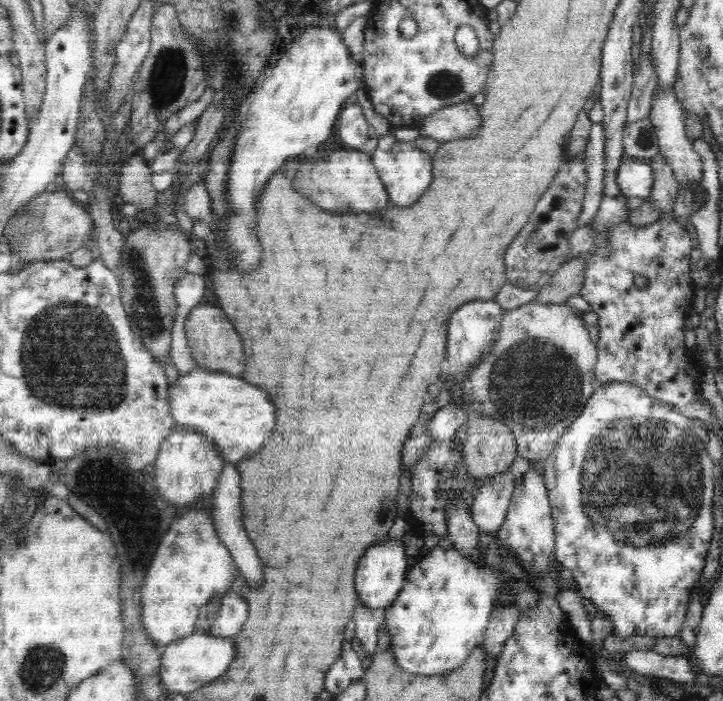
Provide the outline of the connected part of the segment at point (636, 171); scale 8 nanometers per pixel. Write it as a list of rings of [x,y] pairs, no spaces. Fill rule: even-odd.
[[[625,155],[615,179],[621,194],[626,198],[646,198],[653,185],[653,170],[645,160]]]

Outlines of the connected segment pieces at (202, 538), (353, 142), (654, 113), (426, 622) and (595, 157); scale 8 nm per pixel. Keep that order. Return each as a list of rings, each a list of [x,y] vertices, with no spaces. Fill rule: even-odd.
[[[204,510],[184,512],[166,529],[140,588],[144,628],[159,647],[196,632],[198,610],[214,596],[229,594],[236,580],[236,568],[228,552],[218,538],[212,514]]]
[[[349,101],[339,114],[338,134],[340,145],[363,153],[376,150],[379,136],[366,121],[360,104]]]
[[[662,86],[657,88],[652,98],[652,108],[648,116],[653,122],[659,154],[665,158],[665,162],[672,169],[673,177],[678,183],[678,188],[686,192],[686,186],[691,186],[693,193],[693,202],[697,204],[695,210],[700,210],[705,205],[704,195],[700,195],[703,188],[702,184],[702,161],[700,155],[693,149],[692,143],[688,140],[685,133],[685,113],[681,109],[679,102],[676,100],[672,86]]]
[[[436,546],[420,562],[410,566],[396,600],[380,612],[381,620],[385,624],[384,630],[390,636],[389,650],[394,655],[397,667],[402,672],[416,676],[448,674],[454,668],[460,668],[470,658],[472,652],[483,644],[482,636],[488,628],[496,606],[511,604],[522,611],[526,608],[534,608],[538,604],[540,590],[534,585],[520,580],[504,585],[500,574],[502,570],[497,571],[487,564],[480,565],[478,561],[468,559],[454,546],[449,549]]]
[[[602,123],[591,126],[589,138],[584,156],[584,169],[588,173],[588,186],[586,186],[586,196],[584,196],[584,208],[578,216],[578,228],[588,224],[596,216],[600,208],[600,200],[604,189],[604,127]]]

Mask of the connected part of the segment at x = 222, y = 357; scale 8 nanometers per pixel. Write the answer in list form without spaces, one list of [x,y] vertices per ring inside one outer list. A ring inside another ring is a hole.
[[[198,305],[187,316],[185,332],[188,339],[188,347],[196,364],[207,371],[216,371],[240,377],[244,372],[246,358],[242,354],[240,336],[236,334],[234,326],[227,318],[222,308],[211,305]]]

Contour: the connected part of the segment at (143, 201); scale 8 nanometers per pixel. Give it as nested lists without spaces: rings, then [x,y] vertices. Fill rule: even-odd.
[[[141,153],[129,157],[119,174],[120,198],[125,203],[134,204],[140,211],[154,207],[158,191],[152,186],[152,175],[153,171]]]

